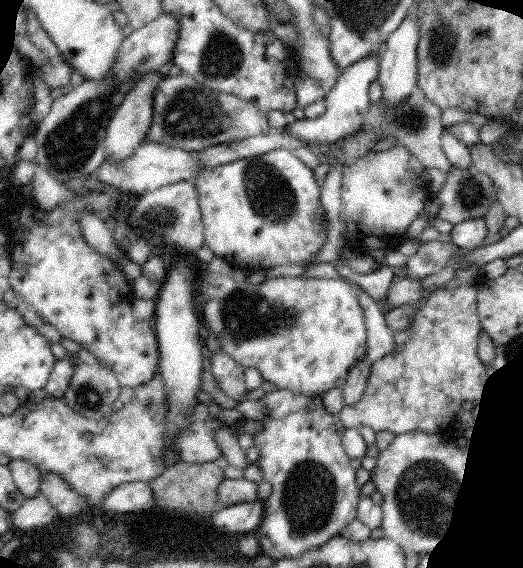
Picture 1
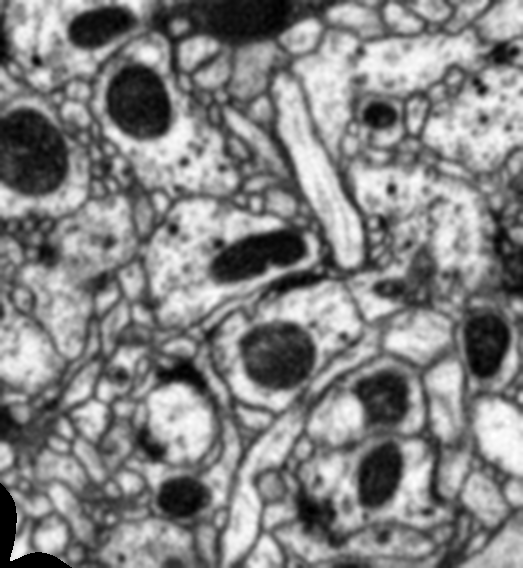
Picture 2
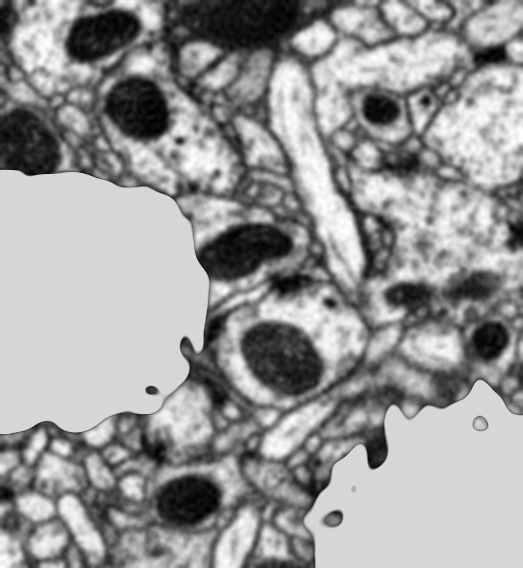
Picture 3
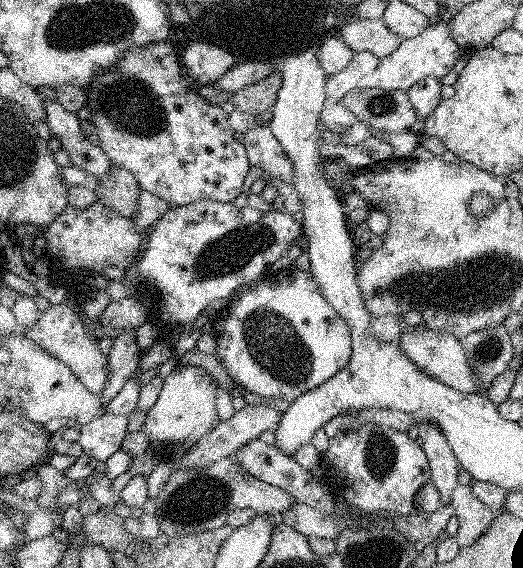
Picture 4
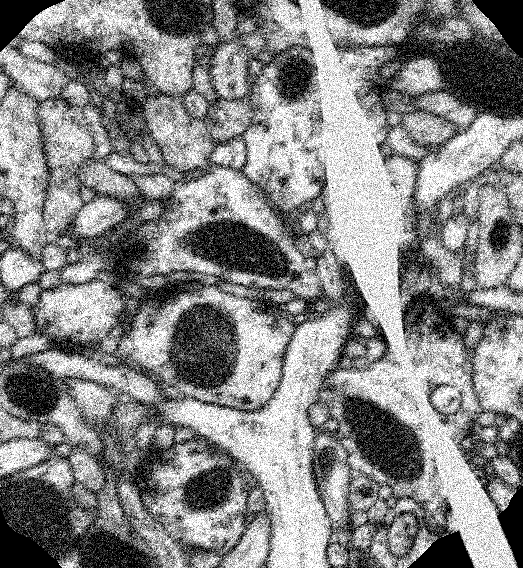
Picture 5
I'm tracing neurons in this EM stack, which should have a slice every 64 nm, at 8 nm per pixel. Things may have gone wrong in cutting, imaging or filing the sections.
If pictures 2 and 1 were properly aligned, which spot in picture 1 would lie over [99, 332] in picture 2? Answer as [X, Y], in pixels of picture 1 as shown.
[430, 301]

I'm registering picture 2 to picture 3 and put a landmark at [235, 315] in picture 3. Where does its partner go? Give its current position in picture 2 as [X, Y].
[230, 319]

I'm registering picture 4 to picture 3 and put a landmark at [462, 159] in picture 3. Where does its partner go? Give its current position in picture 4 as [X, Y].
[467, 143]

